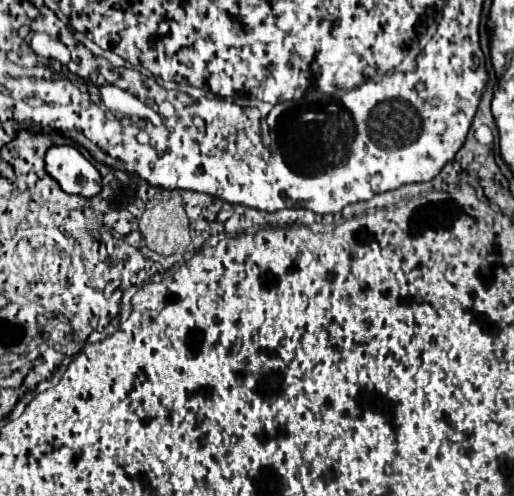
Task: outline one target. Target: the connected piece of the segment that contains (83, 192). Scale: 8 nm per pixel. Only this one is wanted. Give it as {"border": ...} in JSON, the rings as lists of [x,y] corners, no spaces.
{"border":[[[51,146],[45,152],[45,170],[47,174],[59,182],[63,192],[67,194],[79,194],[85,198],[91,198],[101,192],[101,174],[99,170],[73,146]]]}

